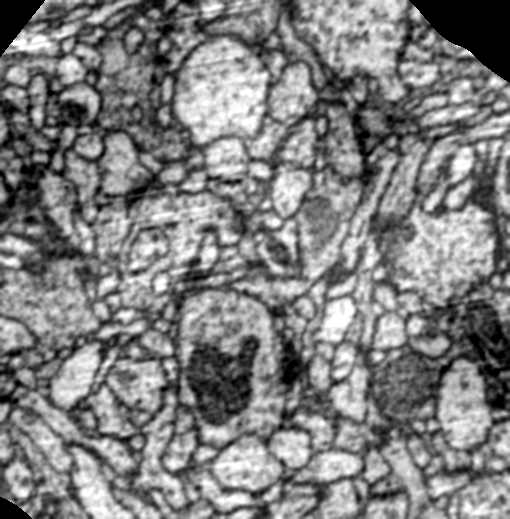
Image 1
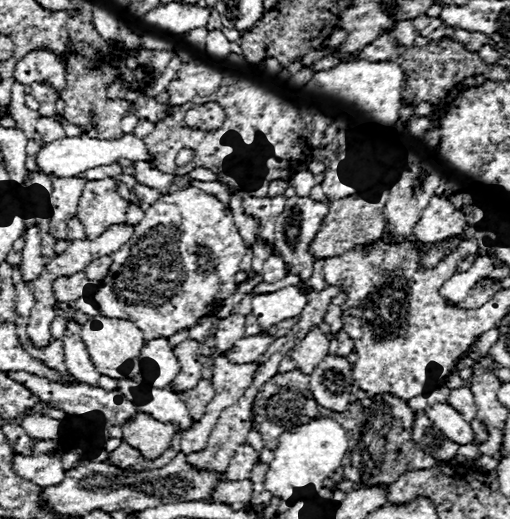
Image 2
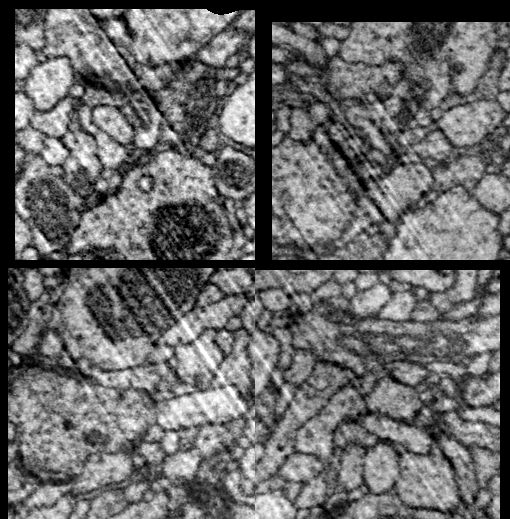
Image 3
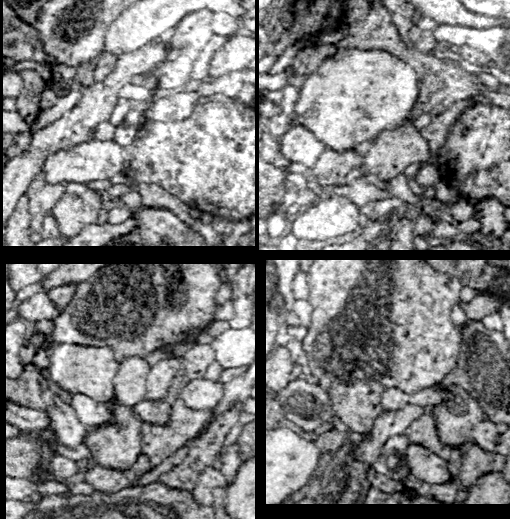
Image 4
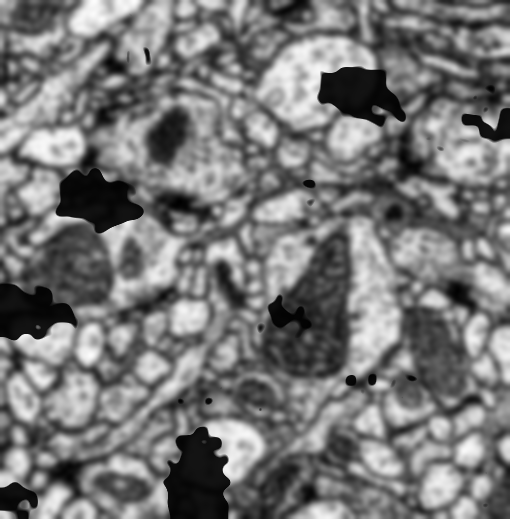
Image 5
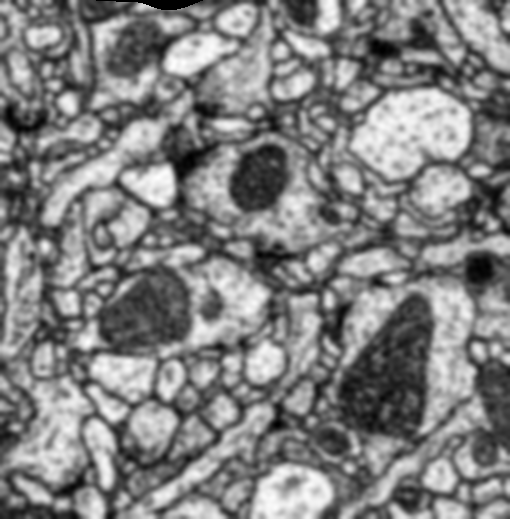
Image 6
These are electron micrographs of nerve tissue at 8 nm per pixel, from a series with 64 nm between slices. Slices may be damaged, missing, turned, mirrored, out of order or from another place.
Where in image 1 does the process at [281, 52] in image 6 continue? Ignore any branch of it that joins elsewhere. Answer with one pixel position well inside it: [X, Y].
[92, 146]

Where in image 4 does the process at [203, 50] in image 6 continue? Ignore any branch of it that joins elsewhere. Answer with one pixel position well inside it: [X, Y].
[148, 19]

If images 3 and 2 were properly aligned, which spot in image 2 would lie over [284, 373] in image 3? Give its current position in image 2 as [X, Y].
[257, 451]

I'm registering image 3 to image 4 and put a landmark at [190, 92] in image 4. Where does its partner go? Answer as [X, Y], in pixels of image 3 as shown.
[88, 486]

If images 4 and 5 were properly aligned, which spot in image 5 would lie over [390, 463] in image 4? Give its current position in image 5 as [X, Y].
[341, 454]

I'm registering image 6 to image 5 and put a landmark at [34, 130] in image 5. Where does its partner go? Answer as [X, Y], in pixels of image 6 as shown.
[125, 168]

